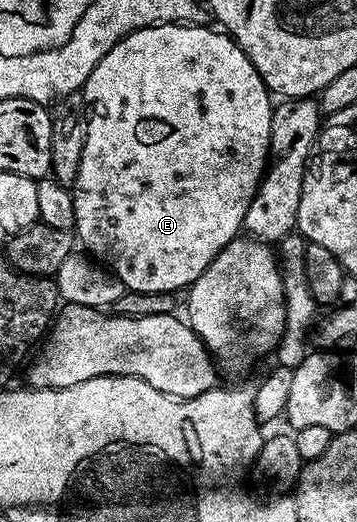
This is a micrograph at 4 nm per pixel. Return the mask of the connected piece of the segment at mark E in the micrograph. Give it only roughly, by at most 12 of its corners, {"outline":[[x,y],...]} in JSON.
{"outline":[[223,30],[94,66],[75,235],[187,289],[268,163],[273,97]]}

